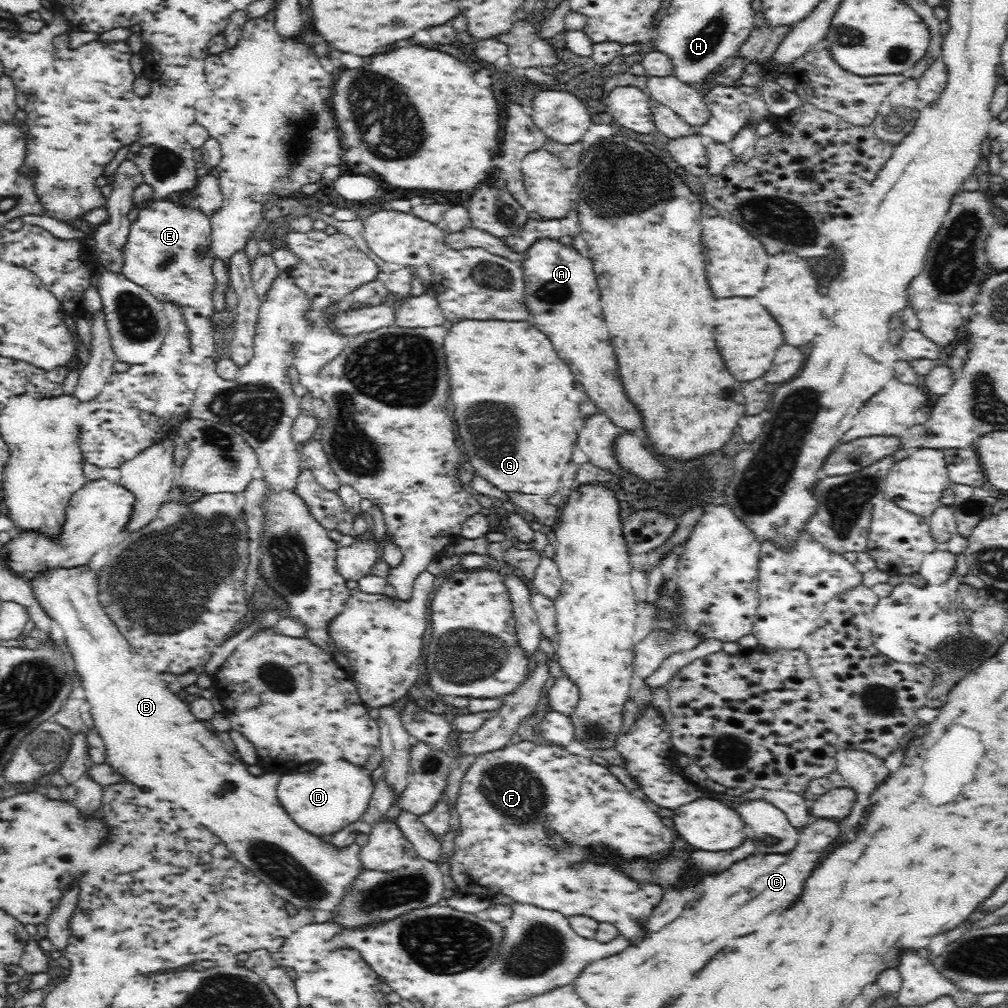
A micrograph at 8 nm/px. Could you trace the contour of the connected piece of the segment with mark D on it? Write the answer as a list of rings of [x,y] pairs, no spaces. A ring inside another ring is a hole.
[[[334,758],[334,762],[326,762],[326,764],[320,760],[312,761],[316,763],[312,771],[285,773],[284,770],[284,773],[280,773],[278,782],[271,793],[276,796],[279,805],[296,826],[314,836],[322,837],[358,820],[376,783],[373,781],[370,770],[358,766],[358,762],[350,762],[350,758]]]

